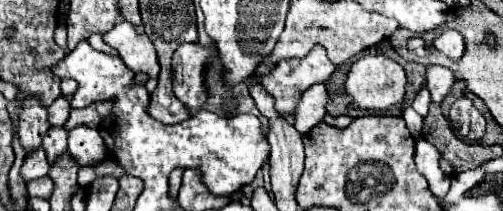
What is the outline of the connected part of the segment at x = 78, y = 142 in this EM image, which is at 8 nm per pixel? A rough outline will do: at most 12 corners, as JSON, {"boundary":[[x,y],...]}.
{"boundary":[[88,126],[68,134],[68,152],[78,166],[108,156],[102,136]]}

